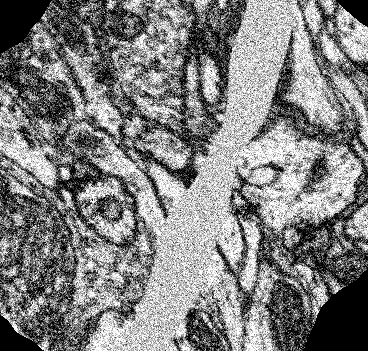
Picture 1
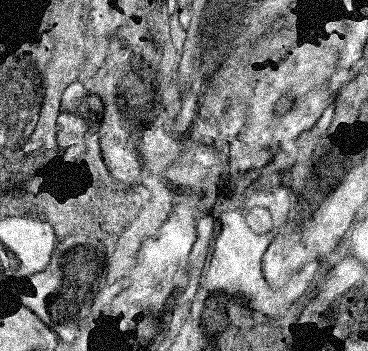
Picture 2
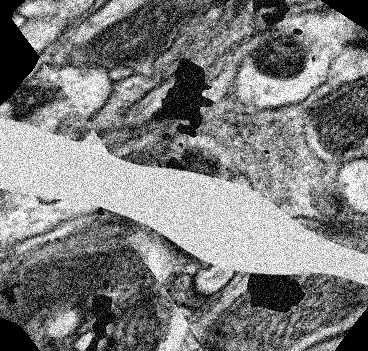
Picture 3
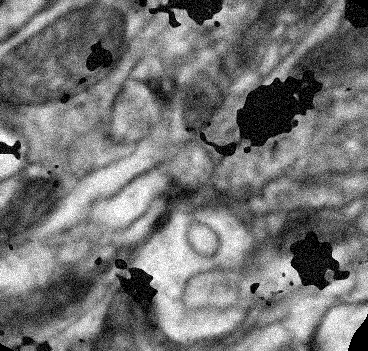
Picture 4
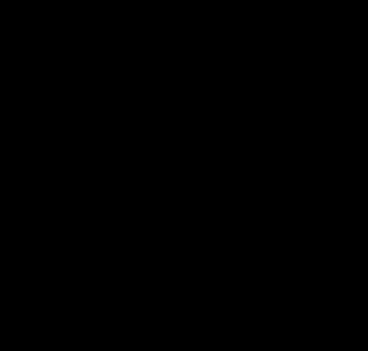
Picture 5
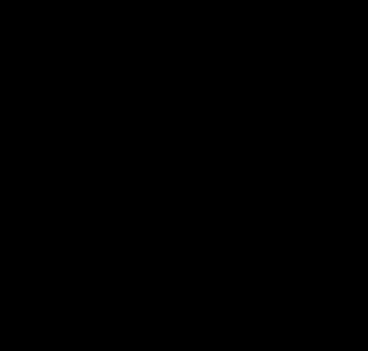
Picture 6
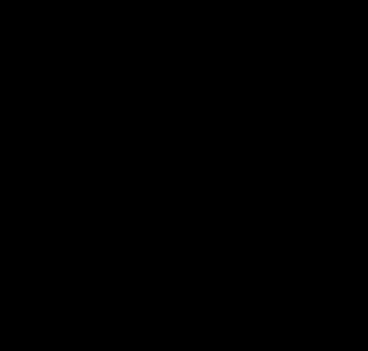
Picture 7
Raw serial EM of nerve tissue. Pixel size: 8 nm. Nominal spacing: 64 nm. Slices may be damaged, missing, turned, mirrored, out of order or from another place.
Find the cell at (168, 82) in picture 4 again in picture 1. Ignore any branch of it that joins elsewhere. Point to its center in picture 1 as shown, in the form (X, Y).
(82, 170)

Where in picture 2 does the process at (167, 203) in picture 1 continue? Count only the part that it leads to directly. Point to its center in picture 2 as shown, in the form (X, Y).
(161, 256)

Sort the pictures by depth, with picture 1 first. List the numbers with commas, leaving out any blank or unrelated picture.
1, 4, 2, 3

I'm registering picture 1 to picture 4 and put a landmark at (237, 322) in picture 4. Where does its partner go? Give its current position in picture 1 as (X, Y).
(358, 161)

